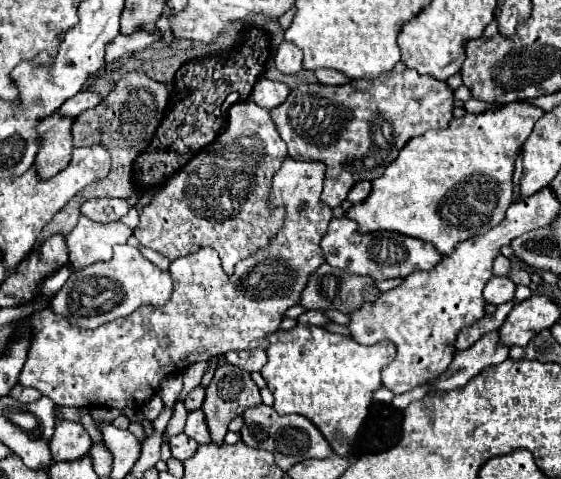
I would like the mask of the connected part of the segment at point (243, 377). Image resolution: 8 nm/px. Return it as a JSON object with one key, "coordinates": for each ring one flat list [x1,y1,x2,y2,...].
{"coordinates":[[229,363,223,365,223,367,217,367,211,385,205,389,205,401,203,401,203,407,201,407,201,411,205,413,213,443,221,445,223,437,227,433,227,425,237,415,241,415,247,407,253,407,253,405,261,405,261,395,259,395,259,387,251,379,251,373,241,369,241,367,229,365]]}

